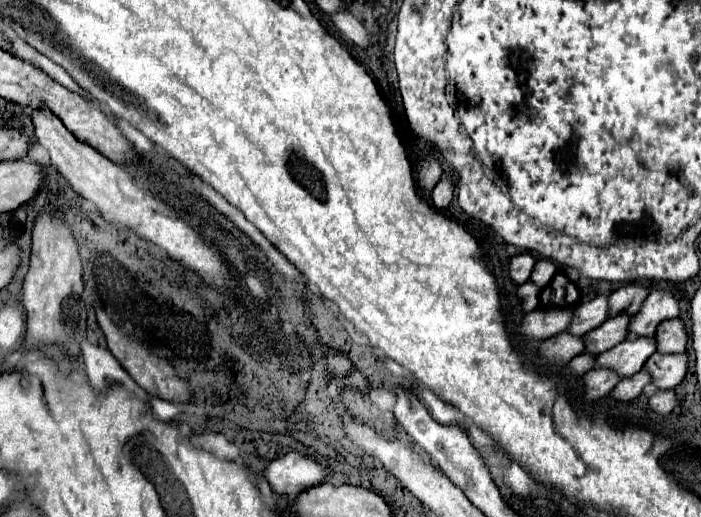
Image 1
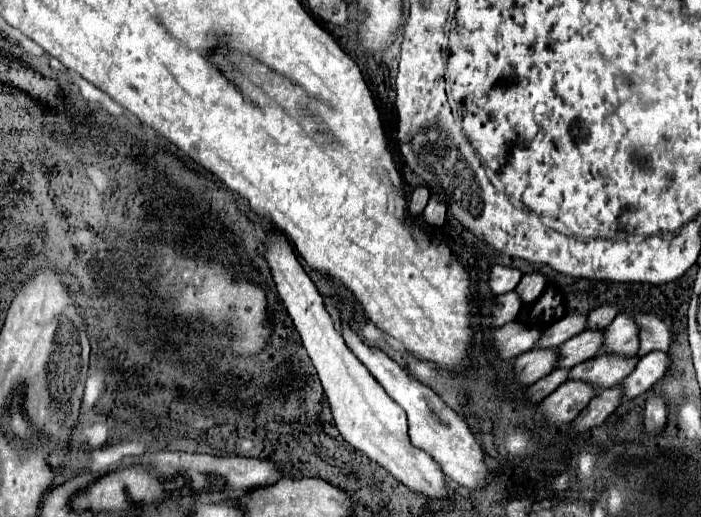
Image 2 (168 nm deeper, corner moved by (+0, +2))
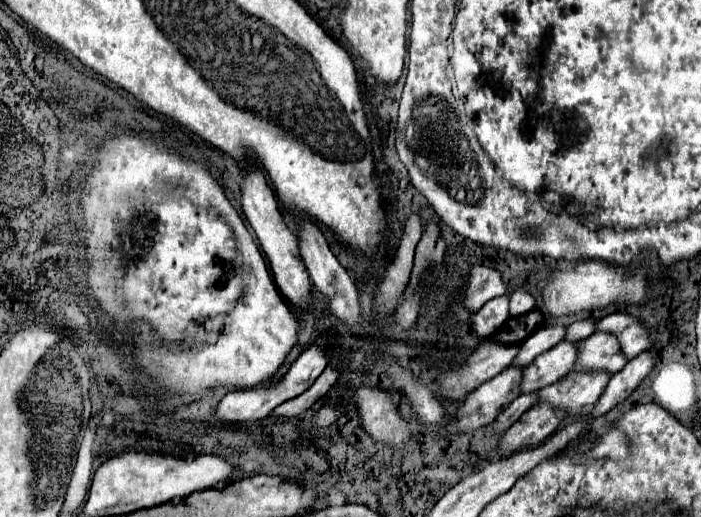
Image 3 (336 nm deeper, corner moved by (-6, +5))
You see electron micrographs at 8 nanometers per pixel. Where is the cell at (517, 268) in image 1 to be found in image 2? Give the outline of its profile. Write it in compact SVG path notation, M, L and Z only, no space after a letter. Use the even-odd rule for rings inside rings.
M493 266L489 270L489 288L493 294L505 294L505 292L515 290L519 280L521 280L521 272L515 268Z

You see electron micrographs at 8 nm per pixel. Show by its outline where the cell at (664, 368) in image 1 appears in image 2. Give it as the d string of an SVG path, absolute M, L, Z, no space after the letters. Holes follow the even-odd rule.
M649 352L637 360L637 366L629 376L623 378L621 390L623 398L631 400L643 392L647 392L655 382L659 382L667 372L669 356L665 352Z

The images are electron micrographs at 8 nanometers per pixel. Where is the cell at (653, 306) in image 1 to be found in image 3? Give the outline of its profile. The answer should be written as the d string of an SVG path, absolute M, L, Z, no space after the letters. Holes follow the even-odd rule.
M597 331L587 341L583 341L583 347L579 347L579 363L575 363L575 371L621 371L627 363L627 357L621 353L619 341L613 333Z

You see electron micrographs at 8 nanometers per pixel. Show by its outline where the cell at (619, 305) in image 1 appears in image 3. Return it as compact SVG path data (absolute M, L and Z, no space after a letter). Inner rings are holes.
M583 319L583 321L575 321L567 327L567 341L581 341L581 339L587 339L589 335L595 333L595 325L597 321L595 319Z

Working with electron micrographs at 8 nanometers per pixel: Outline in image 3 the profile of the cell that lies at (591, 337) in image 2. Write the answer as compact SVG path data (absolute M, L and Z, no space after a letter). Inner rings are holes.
M561 341L551 351L539 355L523 371L523 391L543 389L559 379L563 379L575 365L579 353L579 343Z

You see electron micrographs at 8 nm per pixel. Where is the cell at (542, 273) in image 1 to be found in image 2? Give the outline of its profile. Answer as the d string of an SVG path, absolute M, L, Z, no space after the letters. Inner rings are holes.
M527 274L521 278L521 282L517 284L515 292L519 294L523 304L531 304L535 302L545 290L545 278L541 274Z

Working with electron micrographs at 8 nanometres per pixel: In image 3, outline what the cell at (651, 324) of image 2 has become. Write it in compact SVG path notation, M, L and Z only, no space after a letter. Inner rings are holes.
M617 311L617 313L603 317L597 325L597 331L615 333L615 337L619 339L619 343L623 347L623 353L627 353L627 359L637 357L639 353L653 347L653 343L655 343L649 329L637 317L633 317L629 313Z

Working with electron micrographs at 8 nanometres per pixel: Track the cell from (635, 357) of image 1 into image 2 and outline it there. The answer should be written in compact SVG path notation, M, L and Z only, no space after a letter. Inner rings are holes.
M601 354L571 368L567 380L583 380L595 390L617 386L625 374L635 368L637 358L621 358L615 354Z

